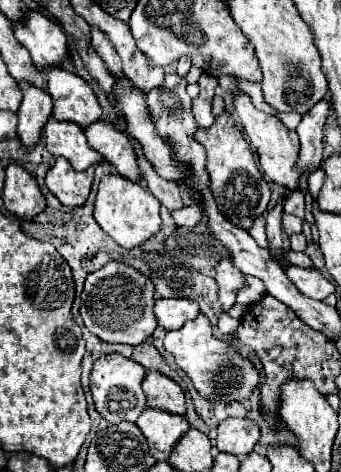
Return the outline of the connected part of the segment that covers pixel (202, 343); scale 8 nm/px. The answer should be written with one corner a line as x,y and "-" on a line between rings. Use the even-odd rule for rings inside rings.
198,314
196,320
186,322
186,326
176,332
168,332
164,338
164,348
174,356
178,368
182,368
190,376
200,396
204,396
210,404
242,402
250,398
260,382
258,370
254,368
250,358
242,358
242,354
230,342
216,338
212,334
210,320
204,314

